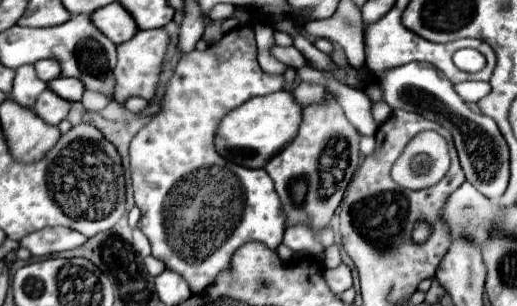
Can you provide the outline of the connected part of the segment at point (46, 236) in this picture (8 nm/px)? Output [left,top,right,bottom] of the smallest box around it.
[20,227,86,257]

